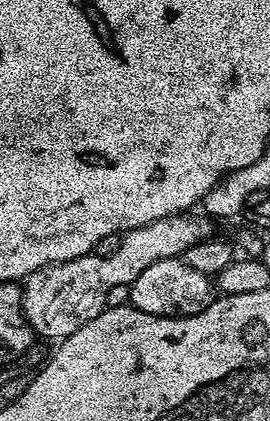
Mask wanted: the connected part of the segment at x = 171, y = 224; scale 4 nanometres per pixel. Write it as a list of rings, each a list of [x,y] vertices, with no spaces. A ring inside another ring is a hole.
[[[190,211],[178,212],[176,216],[169,218],[157,218],[157,222],[149,222],[145,226],[137,226],[133,230],[122,233],[114,254],[78,256],[69,262],[50,264],[47,268],[31,273],[22,281],[21,287],[23,289],[23,316],[27,319],[32,333],[36,337],[44,336],[47,340],[55,340],[54,342],[66,340],[68,336],[81,330],[81,326],[85,326],[85,322],[93,322],[93,318],[97,318],[97,314],[103,312],[103,309],[106,308],[106,295],[113,286],[130,285],[137,278],[137,274],[141,274],[141,270],[149,270],[149,266],[153,266],[153,262],[182,257],[183,252],[189,250],[189,246],[193,246],[198,240],[212,239],[212,221],[206,215],[195,215],[194,211]]]

